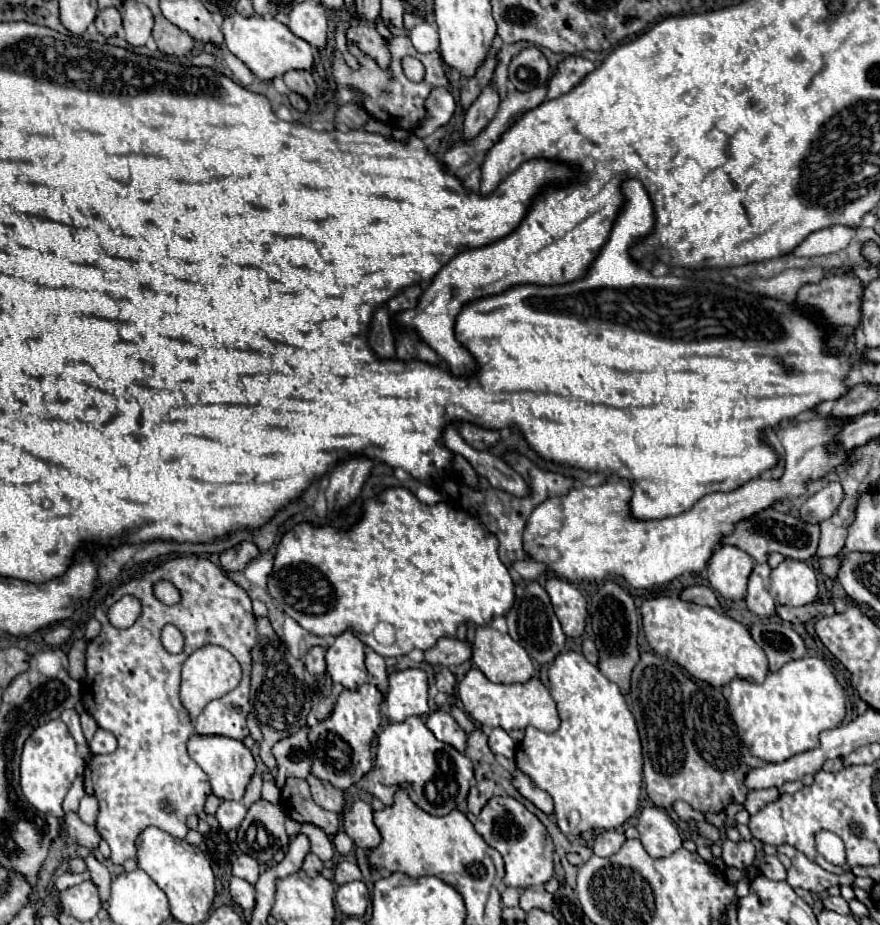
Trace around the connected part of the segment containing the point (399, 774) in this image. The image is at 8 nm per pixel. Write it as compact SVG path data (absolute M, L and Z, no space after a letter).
M408 717L402 723L390 723L382 729L378 735L374 769L360 779L358 787L378 797L384 805L390 805L396 789L404 787L420 809L440 817L452 809L466 809L466 795L472 779L474 769L466 755L438 741L420 717Z

